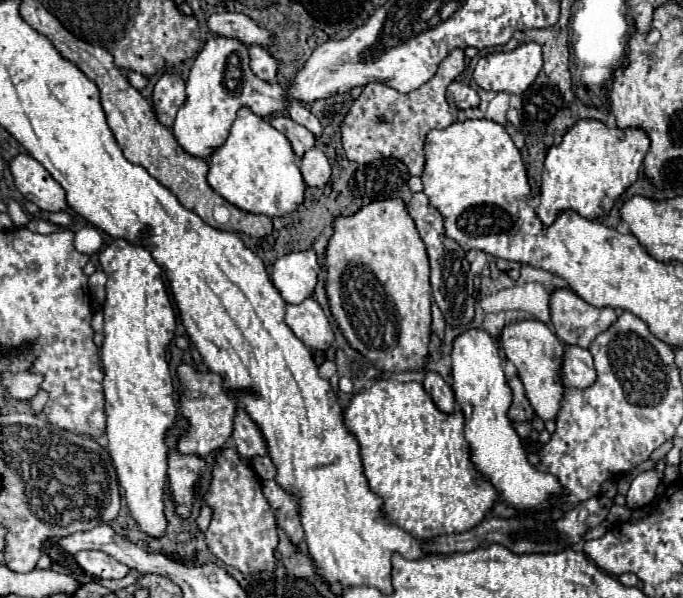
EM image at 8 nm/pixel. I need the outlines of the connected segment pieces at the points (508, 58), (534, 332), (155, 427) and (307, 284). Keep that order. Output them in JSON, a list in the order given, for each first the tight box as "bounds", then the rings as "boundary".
[{"bounds":[473,42,541,94],"boundary":[[[523,42],[511,52],[489,52],[481,56],[473,78],[485,90],[517,94],[533,84],[541,66],[541,46],[537,42]]]},{"bounds":[499,320,563,420],"boundary":[[[519,320],[505,324],[499,336],[499,344],[519,372],[519,378],[525,386],[525,396],[531,402],[535,414],[543,420],[555,420],[559,402],[563,396],[563,384],[559,382],[559,366],[563,356],[563,344],[553,334],[553,330],[539,320]]]},{"bounds":[99,240,177,536],"boundary":[[[113,240],[107,248],[101,250],[99,262],[107,274],[107,296],[103,302],[105,342],[101,346],[101,362],[105,370],[105,414],[107,414],[107,450],[117,468],[119,484],[125,492],[127,504],[133,512],[133,518],[149,536],[161,536],[165,532],[163,516],[163,494],[167,484],[167,448],[163,442],[165,430],[171,428],[177,408],[171,398],[173,384],[169,366],[165,360],[165,346],[175,336],[175,312],[165,290],[161,268],[151,258],[149,250],[143,246],[131,246],[125,240]]]},{"bounds":[271,248,317,304],"boundary":[[[311,248],[289,252],[273,262],[271,280],[285,302],[301,304],[301,300],[313,294],[317,284],[317,268],[317,256]]]}]

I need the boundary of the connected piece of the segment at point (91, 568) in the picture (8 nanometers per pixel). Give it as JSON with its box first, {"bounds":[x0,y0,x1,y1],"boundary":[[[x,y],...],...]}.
{"bounds":[75,550,129,578],"boundary":[[[97,550],[77,552],[75,562],[83,568],[85,574],[97,576],[97,578],[123,578],[129,574],[129,566],[121,564],[113,556]]]}

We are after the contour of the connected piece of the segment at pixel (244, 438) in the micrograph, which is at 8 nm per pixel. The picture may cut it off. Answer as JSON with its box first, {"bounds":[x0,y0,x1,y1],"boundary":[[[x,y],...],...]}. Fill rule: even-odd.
{"bounds":[233,406,267,460],"boundary":[[[241,406],[237,408],[237,416],[235,416],[233,442],[243,458],[251,460],[255,456],[267,456],[267,442],[259,426],[249,418],[249,414]]]}

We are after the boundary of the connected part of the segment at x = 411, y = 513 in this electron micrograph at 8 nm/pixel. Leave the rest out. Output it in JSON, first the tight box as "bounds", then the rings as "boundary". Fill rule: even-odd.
{"bounds":[345,378,499,540],"boundary":[[[381,378],[377,382],[373,382],[373,386],[357,396],[353,396],[351,400],[351,406],[345,410],[345,426],[357,436],[359,440],[359,448],[361,448],[361,460],[363,460],[363,468],[365,468],[365,476],[369,480],[369,486],[373,492],[377,492],[383,500],[385,500],[385,506],[383,506],[383,512],[399,526],[403,528],[405,532],[409,532],[413,538],[419,538],[419,540],[429,540],[433,536],[439,536],[439,534],[459,534],[459,532],[467,532],[471,528],[475,528],[491,510],[493,506],[499,502],[499,490],[479,472],[475,470],[473,462],[471,462],[471,452],[469,452],[469,444],[463,436],[463,428],[465,428],[465,416],[461,410],[455,410],[451,414],[445,414],[441,412],[431,396],[423,390],[423,386],[419,382],[397,382],[397,380],[391,380],[391,378]]]}

